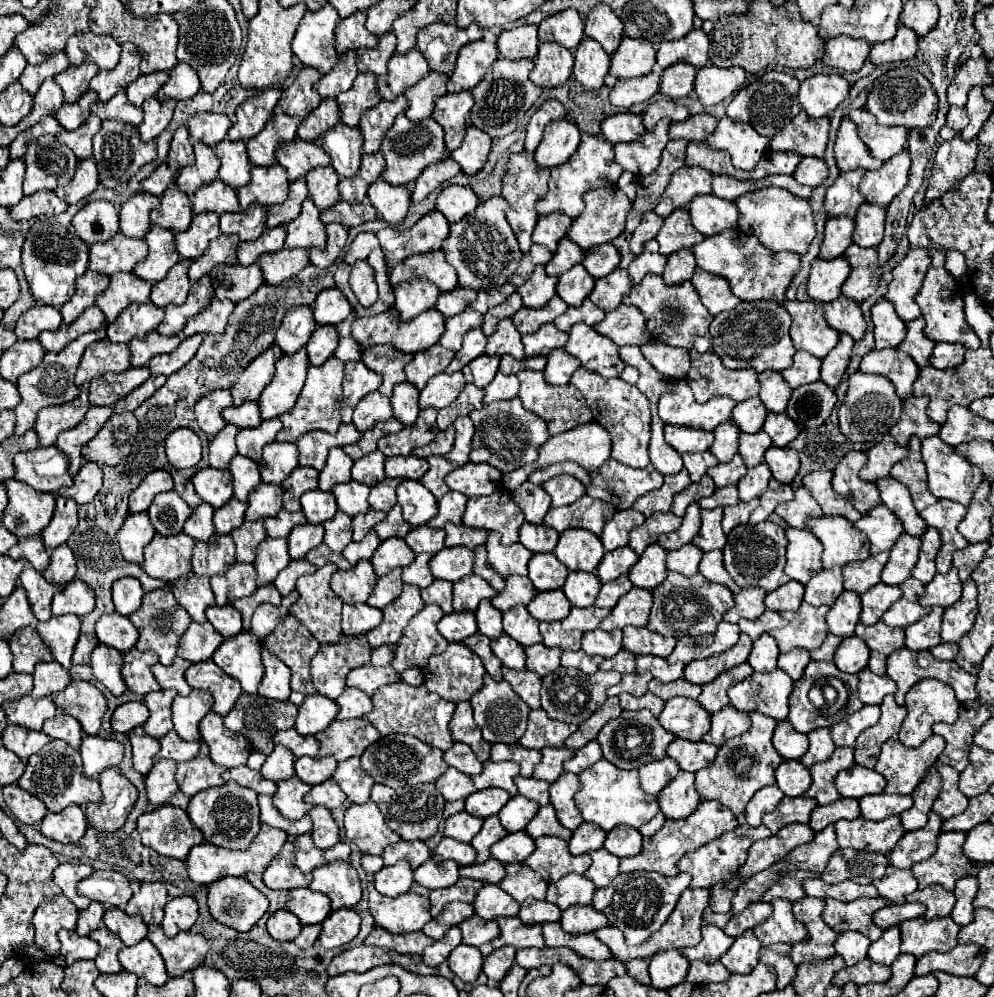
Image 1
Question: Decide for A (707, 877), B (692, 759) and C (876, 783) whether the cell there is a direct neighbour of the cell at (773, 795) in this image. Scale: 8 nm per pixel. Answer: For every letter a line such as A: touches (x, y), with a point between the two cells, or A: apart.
A: touches (753, 826)
B: apart
C: apart

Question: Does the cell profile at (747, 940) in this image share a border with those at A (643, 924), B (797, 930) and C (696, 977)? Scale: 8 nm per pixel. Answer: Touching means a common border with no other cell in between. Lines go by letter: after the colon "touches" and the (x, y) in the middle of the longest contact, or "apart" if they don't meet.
A: apart
B: touches (757, 938)
C: touches (725, 967)

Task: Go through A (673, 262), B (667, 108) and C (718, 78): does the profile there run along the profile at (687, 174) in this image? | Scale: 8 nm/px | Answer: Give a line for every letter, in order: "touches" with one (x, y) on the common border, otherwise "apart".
A: apart
B: apart
C: apart

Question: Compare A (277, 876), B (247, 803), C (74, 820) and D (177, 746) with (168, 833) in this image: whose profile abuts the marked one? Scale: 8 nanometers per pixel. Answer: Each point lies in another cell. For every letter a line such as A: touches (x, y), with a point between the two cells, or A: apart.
A: apart
B: touches (194, 824)
C: apart
D: apart

